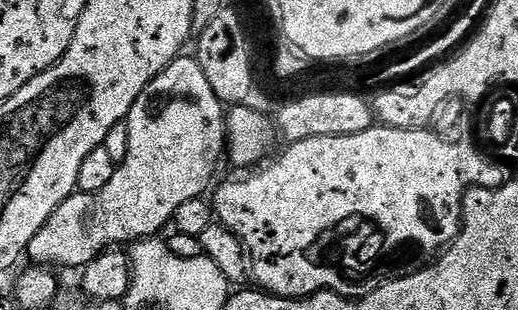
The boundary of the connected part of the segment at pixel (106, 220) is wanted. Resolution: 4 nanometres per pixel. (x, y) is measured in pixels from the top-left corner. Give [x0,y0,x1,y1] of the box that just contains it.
[27,55,225,269]

